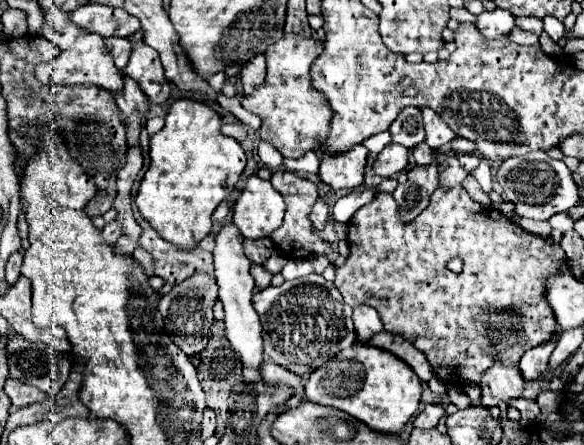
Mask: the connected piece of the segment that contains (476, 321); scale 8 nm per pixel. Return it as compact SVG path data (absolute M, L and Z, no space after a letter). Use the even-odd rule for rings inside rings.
M457 156L439 160L439 186L433 192L429 206L411 224L399 220L393 196L379 192L347 222L351 254L343 266L335 266L333 280L335 288L343 294L345 304L351 308L363 304L375 308L385 330L413 342L415 348L425 352L433 374L441 382L453 386L479 384L483 372L491 368L491 360L501 360L505 366L517 366L529 348L547 344L553 336L561 334L553 308L549 308L549 302L545 300L545 280L563 270L563 248L551 238L523 230L495 208L473 202L461 188L461 180L465 178L467 170L459 164ZM455 256L463 260L461 274L447 270L447 260Z

